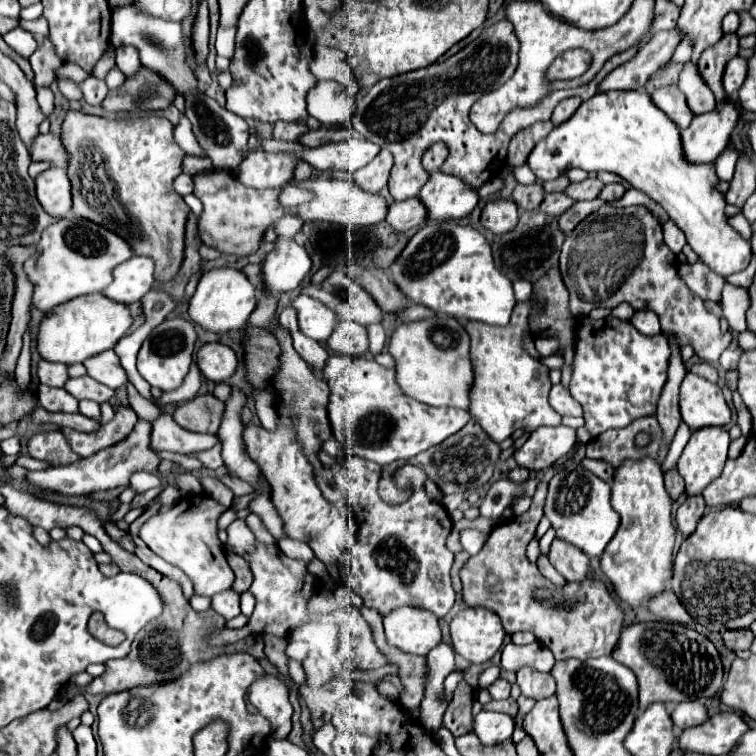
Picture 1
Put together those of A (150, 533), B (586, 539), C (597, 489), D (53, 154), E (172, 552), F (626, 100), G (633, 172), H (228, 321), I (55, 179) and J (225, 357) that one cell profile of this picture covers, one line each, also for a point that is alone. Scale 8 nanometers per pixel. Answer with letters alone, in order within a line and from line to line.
A E
B C
D
F G
H
I
J

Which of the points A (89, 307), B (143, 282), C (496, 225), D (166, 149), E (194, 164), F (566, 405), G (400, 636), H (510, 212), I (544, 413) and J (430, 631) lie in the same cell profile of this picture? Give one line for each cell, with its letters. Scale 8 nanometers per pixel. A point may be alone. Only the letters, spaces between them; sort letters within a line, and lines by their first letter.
A
B
C H
D
E
F
G J
I

